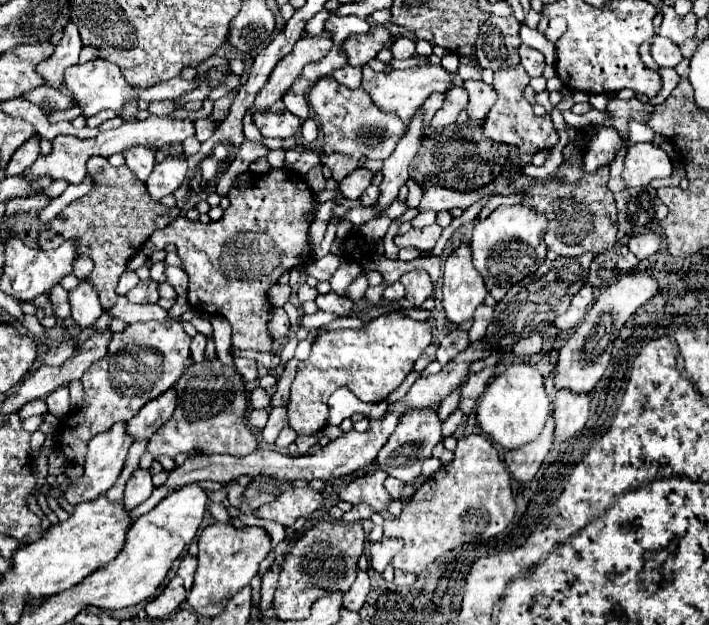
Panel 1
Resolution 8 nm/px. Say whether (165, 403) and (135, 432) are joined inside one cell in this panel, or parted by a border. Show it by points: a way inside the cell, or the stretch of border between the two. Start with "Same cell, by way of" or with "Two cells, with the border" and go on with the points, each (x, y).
Same cell, by way of (141, 419)

